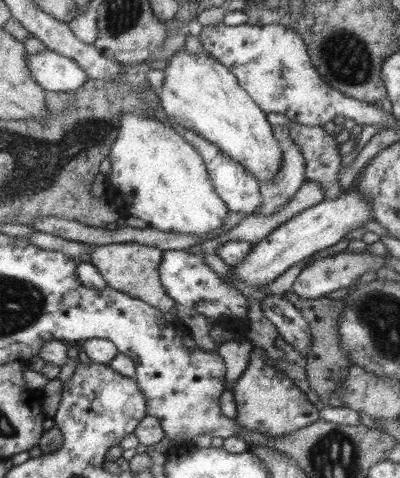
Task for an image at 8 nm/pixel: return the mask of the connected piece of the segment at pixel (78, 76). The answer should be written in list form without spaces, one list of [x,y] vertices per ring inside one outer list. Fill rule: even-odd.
[[[50,49],[28,54],[27,69],[34,82],[50,92],[73,91],[89,79],[74,60]]]

